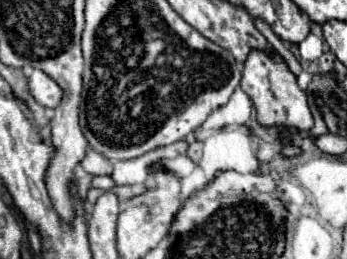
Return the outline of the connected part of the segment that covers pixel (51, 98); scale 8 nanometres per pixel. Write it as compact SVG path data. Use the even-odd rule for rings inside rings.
M34 69L28 85L30 85L32 97L34 97L40 105L44 105L44 107L52 107L52 109L54 109L54 107L60 103L60 99L62 99L62 89L58 87L58 83L52 81L52 79L50 79L44 71L40 71L40 69Z

